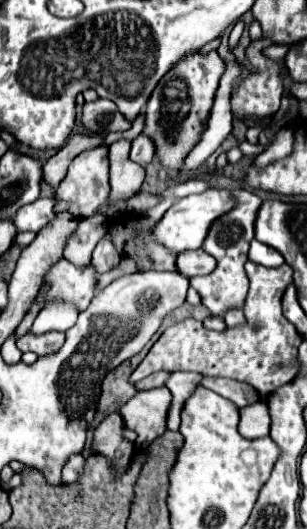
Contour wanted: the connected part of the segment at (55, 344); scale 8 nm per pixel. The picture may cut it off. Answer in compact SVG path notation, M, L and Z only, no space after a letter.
M28 332L16 342L16 346L20 348L20 352L34 352L38 356L48 356L48 354L58 352L62 348L64 340L66 340L66 336L60 332L48 332L42 336L32 336Z

